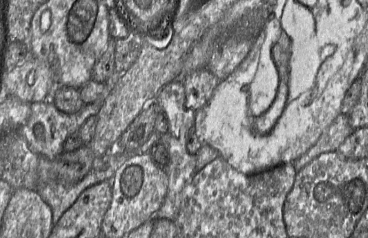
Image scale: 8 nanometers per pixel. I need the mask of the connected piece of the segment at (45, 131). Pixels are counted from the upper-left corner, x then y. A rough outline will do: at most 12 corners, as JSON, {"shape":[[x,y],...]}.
{"shape":[[50,99],[31,104],[18,131],[30,149],[49,159],[104,99],[67,114]]}

